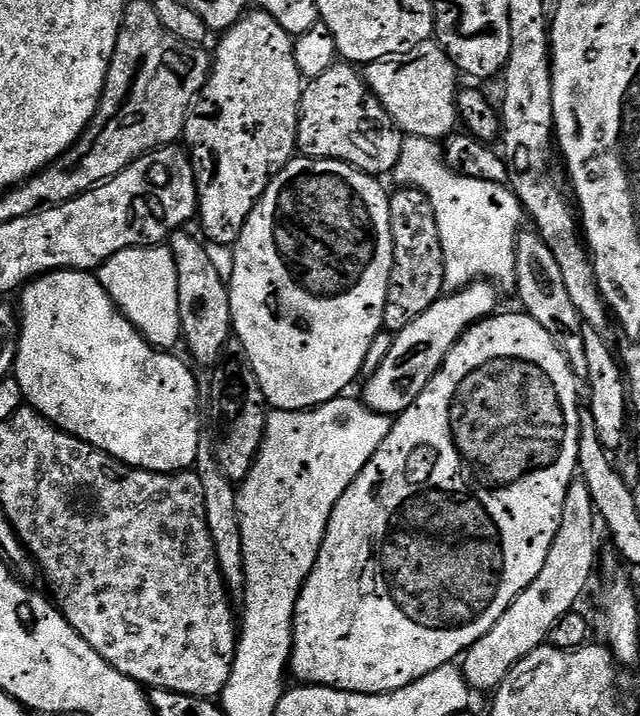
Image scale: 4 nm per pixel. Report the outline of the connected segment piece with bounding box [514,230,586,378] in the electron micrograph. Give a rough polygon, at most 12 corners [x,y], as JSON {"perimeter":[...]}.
{"perimeter":[[535,230],[516,240],[519,307],[586,377],[586,323]]}

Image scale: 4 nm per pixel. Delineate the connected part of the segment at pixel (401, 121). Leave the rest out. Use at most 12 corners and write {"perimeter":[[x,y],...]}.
{"perimeter":[[439,42],[363,65],[401,133],[458,128],[458,69]]}

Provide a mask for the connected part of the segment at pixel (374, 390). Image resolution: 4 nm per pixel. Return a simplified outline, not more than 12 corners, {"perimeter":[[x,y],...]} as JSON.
{"perimeter":[[477,282],[395,333],[362,399],[397,417],[426,390],[461,334],[497,311]]}

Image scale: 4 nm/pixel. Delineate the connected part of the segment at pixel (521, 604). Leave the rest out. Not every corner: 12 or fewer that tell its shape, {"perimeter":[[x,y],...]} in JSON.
{"perimeter":[[566,490],[538,578],[464,653],[491,693],[579,605],[598,568],[596,507]]}

